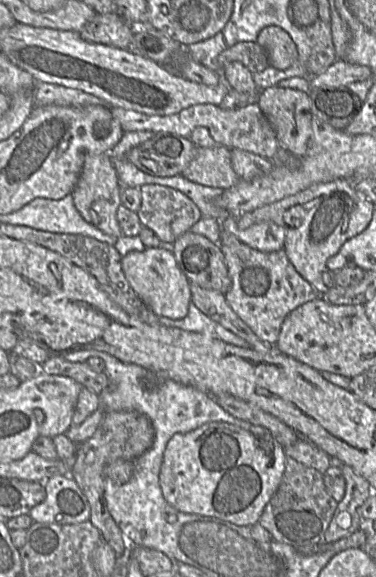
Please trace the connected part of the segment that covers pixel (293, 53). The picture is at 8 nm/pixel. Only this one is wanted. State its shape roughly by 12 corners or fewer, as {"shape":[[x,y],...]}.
{"shape":[[265,27],[256,43],[269,66],[288,69],[298,58],[294,41],[280,27]]}

